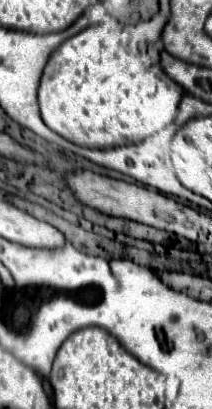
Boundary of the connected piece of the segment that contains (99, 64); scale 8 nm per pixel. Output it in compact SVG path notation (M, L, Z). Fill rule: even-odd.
M107 20L65 40L49 58L39 86L43 122L73 144L115 148L147 138L155 126L155 94L161 80L145 70L123 42L123 26Z

